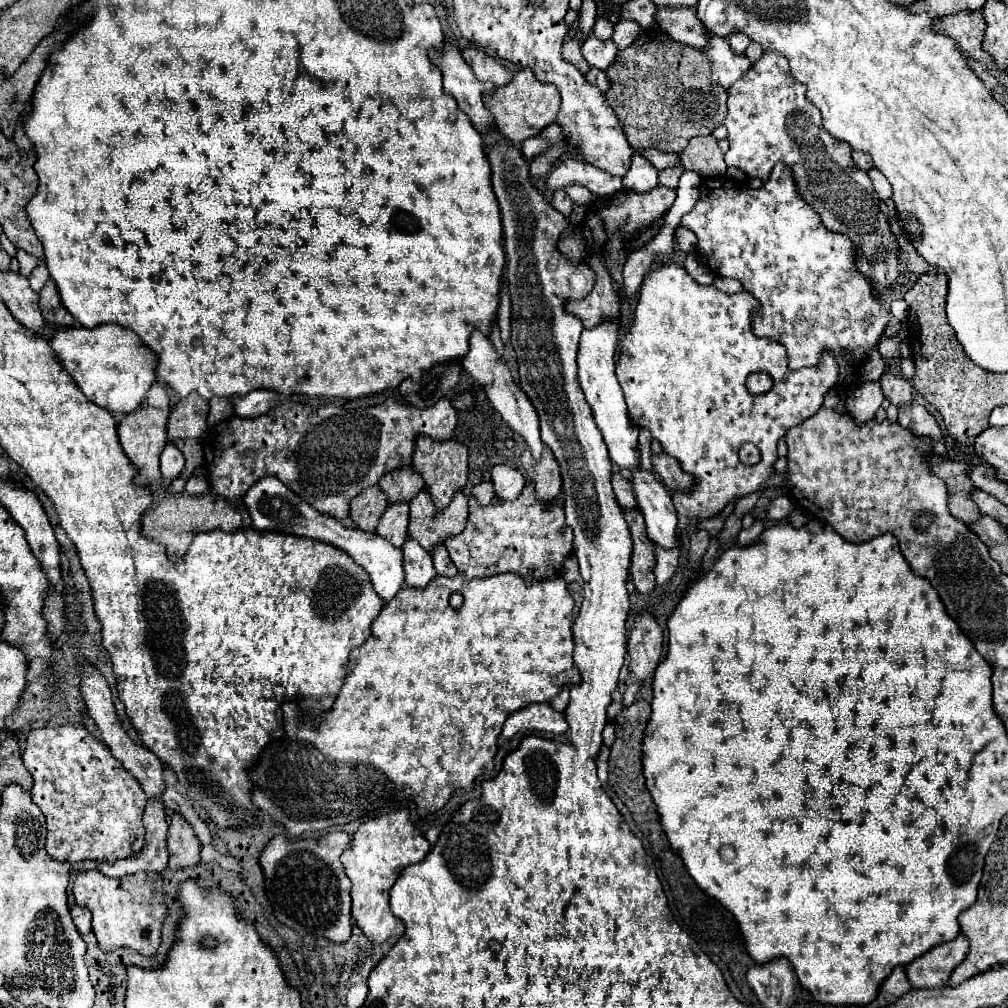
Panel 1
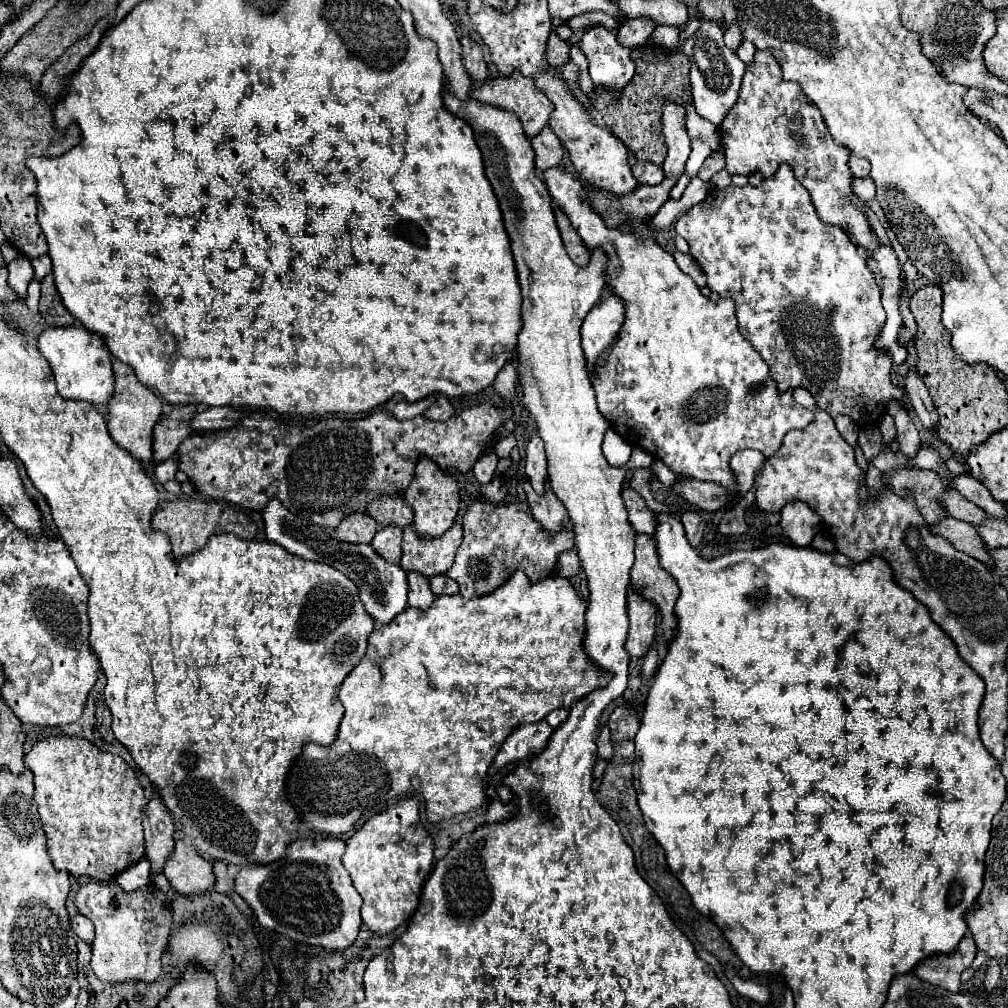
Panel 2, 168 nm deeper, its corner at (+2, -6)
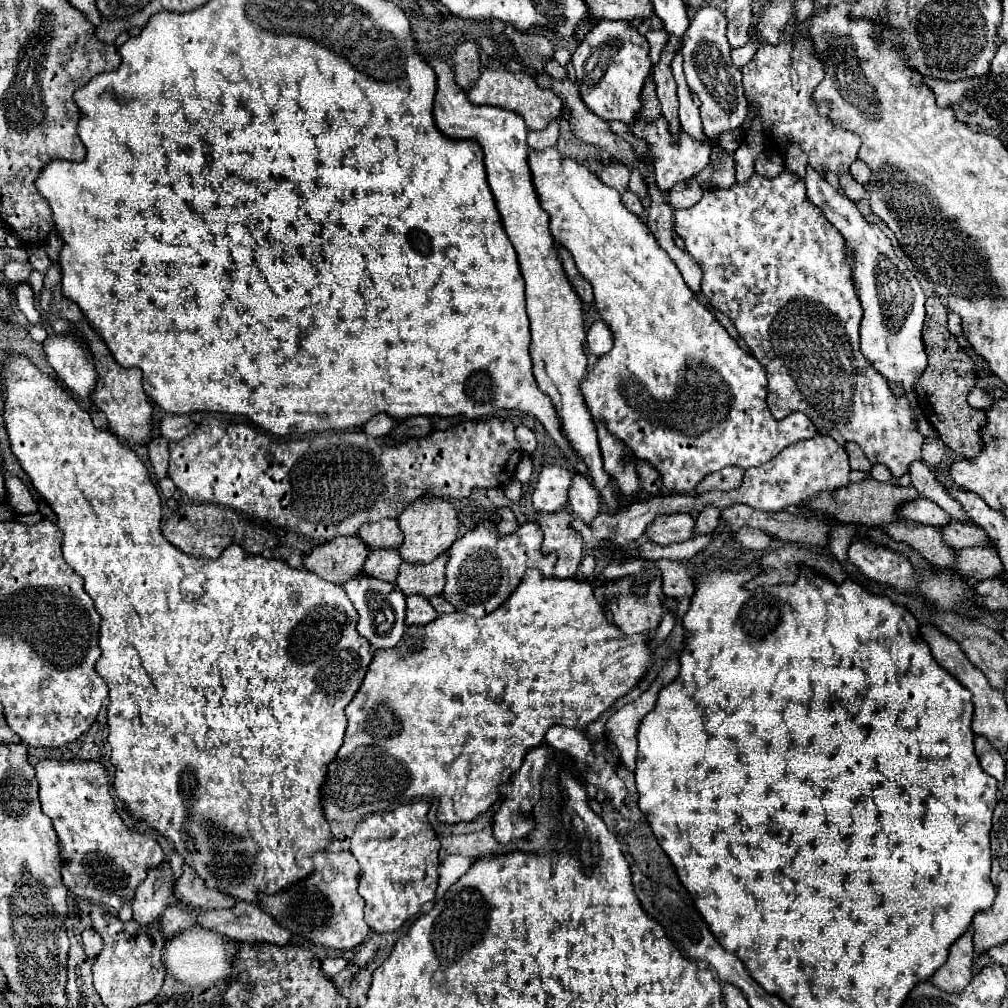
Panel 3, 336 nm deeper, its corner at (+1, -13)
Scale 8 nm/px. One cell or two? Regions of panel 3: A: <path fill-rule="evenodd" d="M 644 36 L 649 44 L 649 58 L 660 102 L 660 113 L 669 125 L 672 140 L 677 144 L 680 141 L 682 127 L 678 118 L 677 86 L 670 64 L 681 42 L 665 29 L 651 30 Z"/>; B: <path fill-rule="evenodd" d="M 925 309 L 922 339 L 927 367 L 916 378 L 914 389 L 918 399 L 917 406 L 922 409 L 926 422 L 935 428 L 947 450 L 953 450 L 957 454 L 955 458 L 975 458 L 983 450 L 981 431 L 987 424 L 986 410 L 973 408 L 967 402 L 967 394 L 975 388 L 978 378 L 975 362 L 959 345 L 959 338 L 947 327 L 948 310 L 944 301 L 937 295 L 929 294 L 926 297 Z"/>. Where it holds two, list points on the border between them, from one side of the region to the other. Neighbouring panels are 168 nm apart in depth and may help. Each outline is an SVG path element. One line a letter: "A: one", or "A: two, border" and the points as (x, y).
A: two, border (670, 35), (660, 53), (660, 58), (652, 66)
B: one

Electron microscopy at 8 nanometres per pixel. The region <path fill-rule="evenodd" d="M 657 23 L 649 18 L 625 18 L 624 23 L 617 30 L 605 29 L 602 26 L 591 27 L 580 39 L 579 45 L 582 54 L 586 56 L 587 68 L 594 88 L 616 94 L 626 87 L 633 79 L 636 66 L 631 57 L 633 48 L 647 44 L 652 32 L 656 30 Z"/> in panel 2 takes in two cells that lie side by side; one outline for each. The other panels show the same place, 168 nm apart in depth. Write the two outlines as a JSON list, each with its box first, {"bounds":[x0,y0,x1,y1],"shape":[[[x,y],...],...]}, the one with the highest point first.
[{"bounds":[617,18,657,48],"shape":[[[625,18],[624,23],[617,29],[618,41],[628,48],[637,48],[647,44],[657,23],[649,18]]]},{"bounds":[579,26,636,94],"shape":[[[602,26],[591,27],[580,39],[579,45],[582,54],[586,56],[587,68],[592,79],[594,88],[608,91],[609,94],[616,94],[626,87],[633,79],[636,66],[631,57],[633,48],[625,47],[618,41],[617,30],[605,29]]]}]

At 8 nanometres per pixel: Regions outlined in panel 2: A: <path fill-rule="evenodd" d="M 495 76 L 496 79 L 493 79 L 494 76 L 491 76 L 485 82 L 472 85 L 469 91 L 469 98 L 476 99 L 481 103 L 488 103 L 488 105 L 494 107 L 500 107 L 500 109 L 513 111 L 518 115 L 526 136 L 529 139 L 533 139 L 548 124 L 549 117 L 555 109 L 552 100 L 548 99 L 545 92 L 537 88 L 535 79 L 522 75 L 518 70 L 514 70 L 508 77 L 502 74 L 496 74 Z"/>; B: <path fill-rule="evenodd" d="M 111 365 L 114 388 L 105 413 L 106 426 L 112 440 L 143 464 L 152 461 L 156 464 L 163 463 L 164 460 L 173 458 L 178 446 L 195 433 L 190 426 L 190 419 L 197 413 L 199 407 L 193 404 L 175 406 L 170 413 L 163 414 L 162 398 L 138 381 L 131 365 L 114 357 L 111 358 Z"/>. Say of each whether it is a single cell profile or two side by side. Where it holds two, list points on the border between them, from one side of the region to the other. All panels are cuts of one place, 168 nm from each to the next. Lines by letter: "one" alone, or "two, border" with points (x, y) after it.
A: one
B: two, border (162, 413), (157, 418), (151, 432), (153, 460)

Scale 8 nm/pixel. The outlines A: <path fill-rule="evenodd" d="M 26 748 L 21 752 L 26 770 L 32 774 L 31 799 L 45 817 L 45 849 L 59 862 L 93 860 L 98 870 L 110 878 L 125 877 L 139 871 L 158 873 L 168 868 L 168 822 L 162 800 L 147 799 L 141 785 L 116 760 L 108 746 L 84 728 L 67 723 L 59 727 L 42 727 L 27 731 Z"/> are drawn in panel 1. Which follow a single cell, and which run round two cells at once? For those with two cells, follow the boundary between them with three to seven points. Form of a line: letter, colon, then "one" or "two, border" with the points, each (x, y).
A: two, border (148, 799), (141, 815), (144, 839), (140, 850), (132, 856), (112, 862), (96, 862)

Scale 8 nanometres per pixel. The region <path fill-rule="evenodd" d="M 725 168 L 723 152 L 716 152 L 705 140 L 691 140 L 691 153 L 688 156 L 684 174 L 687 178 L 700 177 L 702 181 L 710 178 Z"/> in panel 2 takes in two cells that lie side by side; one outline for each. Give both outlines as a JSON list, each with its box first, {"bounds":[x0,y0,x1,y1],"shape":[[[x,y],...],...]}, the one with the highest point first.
[{"bounds":[684,140,714,178],"shape":[[[691,140],[691,153],[688,156],[684,170],[687,178],[697,176],[702,164],[706,162],[707,157],[713,152],[714,150],[710,148],[708,143],[705,143],[705,140]]]},{"bounds":[697,151,725,181],"shape":[[[714,151],[706,162],[702,164],[702,168],[698,171],[697,177],[700,177],[702,181],[710,181],[710,178],[716,175],[716,173],[723,171],[725,168],[725,158],[723,152]]]}]

